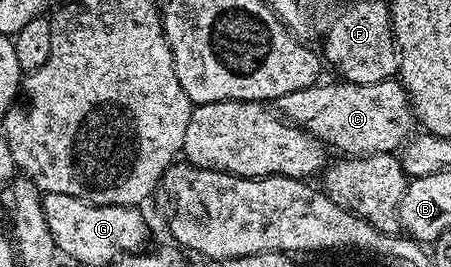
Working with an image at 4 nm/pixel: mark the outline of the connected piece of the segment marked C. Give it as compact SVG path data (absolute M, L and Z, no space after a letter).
M341 79L335 82L335 85L315 83L278 98L277 112L331 150L339 149L339 154L351 157L361 157L367 153L397 154L416 129L410 96L406 94L401 80L363 85Z

